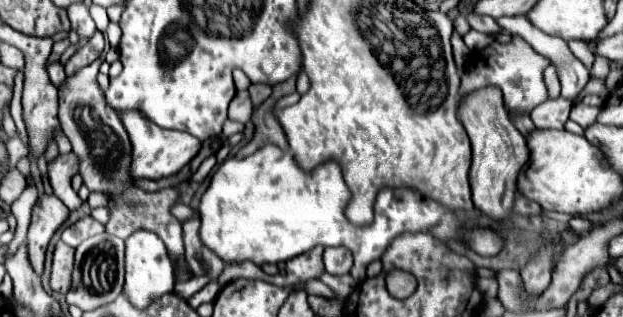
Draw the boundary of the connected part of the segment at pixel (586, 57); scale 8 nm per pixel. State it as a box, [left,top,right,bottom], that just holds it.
[568,40,595,71]

